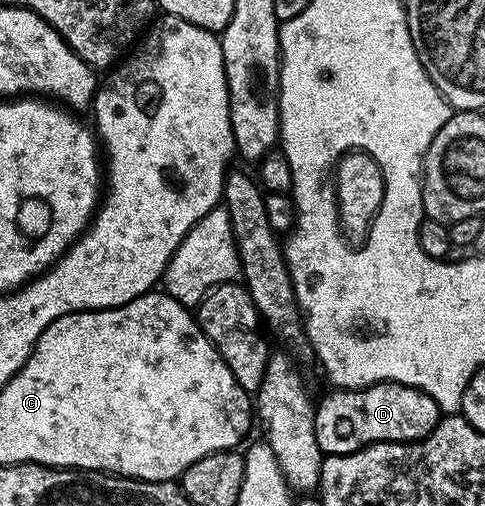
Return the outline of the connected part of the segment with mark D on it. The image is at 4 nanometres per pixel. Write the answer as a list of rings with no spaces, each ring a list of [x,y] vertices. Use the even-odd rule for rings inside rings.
[[[378,383],[374,387],[359,389],[332,389],[316,407],[316,436],[325,456],[354,453],[370,443],[419,443],[439,425],[440,406],[424,391],[408,387],[405,383]]]

